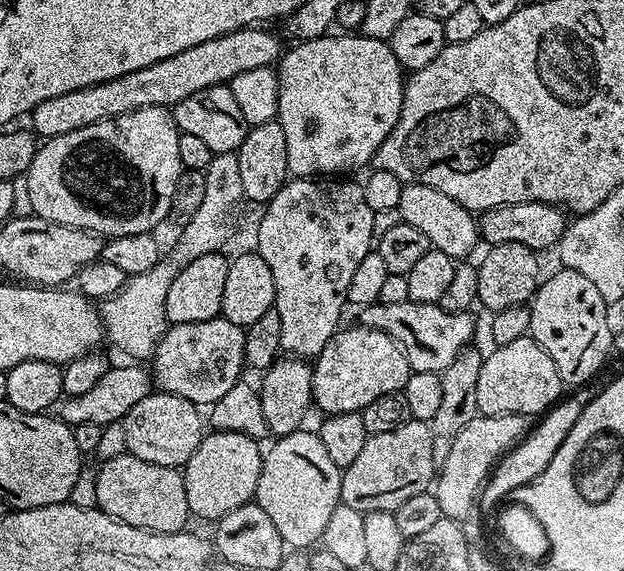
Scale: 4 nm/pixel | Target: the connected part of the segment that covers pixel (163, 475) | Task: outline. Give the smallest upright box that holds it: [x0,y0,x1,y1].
[96,452,192,533]

